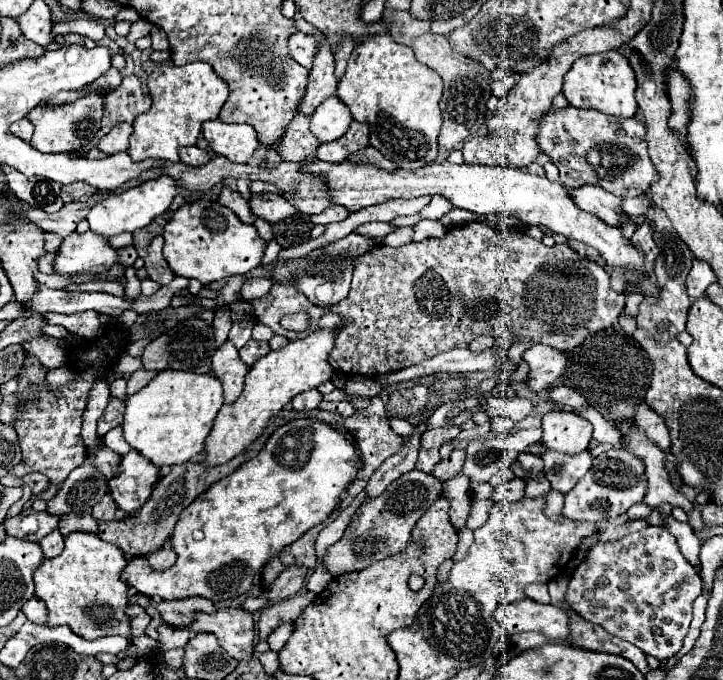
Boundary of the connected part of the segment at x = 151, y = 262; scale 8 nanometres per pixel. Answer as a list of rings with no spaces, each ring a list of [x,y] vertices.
[[[157,236],[157,238],[151,242],[151,246],[149,246],[149,254],[147,254],[147,258],[145,258],[145,270],[147,270],[147,274],[149,274],[149,278],[151,278],[153,282],[165,286],[165,284],[169,284],[169,282],[175,278],[175,274],[173,274],[173,270],[167,266],[167,262],[163,260],[161,250],[163,250],[163,236]]]

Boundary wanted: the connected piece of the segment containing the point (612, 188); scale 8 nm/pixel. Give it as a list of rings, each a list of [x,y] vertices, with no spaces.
[[[567,106],[563,110],[551,110],[539,120],[537,142],[551,162],[559,168],[561,184],[565,188],[579,188],[583,184],[595,184],[607,192],[627,198],[641,196],[657,182],[657,170],[647,154],[645,126],[635,118],[615,118],[597,110],[577,110]]]

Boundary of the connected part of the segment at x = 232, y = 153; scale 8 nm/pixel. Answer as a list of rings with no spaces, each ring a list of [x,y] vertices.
[[[221,120],[205,122],[201,128],[207,144],[231,162],[247,162],[259,146],[257,132],[249,124],[225,124]]]

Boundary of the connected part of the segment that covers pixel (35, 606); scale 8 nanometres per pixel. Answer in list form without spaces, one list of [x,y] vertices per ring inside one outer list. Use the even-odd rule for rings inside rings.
[[[31,598],[29,602],[25,602],[25,606],[21,610],[27,616],[27,620],[31,620],[35,624],[45,624],[45,604],[41,600]]]

